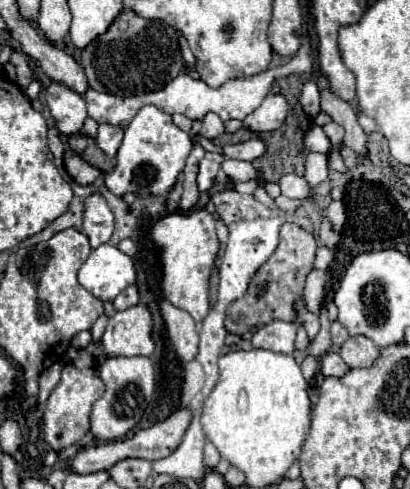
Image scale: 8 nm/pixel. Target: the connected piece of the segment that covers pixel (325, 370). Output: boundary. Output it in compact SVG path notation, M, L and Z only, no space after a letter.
M325 353L321 359L321 373L323 375L333 375L333 377L343 377L349 371L349 367L345 365L345 361L341 359L339 353Z

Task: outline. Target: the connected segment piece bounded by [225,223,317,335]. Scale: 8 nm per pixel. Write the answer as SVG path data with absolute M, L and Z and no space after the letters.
M285 223L281 227L279 247L259 267L257 275L251 281L249 293L235 305L227 307L227 319L225 319L227 331L235 335L243 335L251 327L263 327L265 323L275 321L275 319L295 321L295 301L301 297L305 277L313 269L315 251L317 251L317 243L311 233L307 233L303 227L295 223Z

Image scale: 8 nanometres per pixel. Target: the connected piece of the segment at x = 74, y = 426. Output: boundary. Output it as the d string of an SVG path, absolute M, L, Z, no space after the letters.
M79 351L79 357L73 361L71 367L63 367L61 381L49 395L45 413L43 413L43 435L45 441L55 449L61 451L73 443L77 443L89 431L89 415L93 403L103 395L103 381L95 375L95 359L87 351Z

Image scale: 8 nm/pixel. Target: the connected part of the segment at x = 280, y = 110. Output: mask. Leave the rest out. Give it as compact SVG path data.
M269 93L263 103L243 119L243 125L255 133L263 133L263 131L275 131L281 127L281 123L287 117L287 101L283 95L275 95Z

